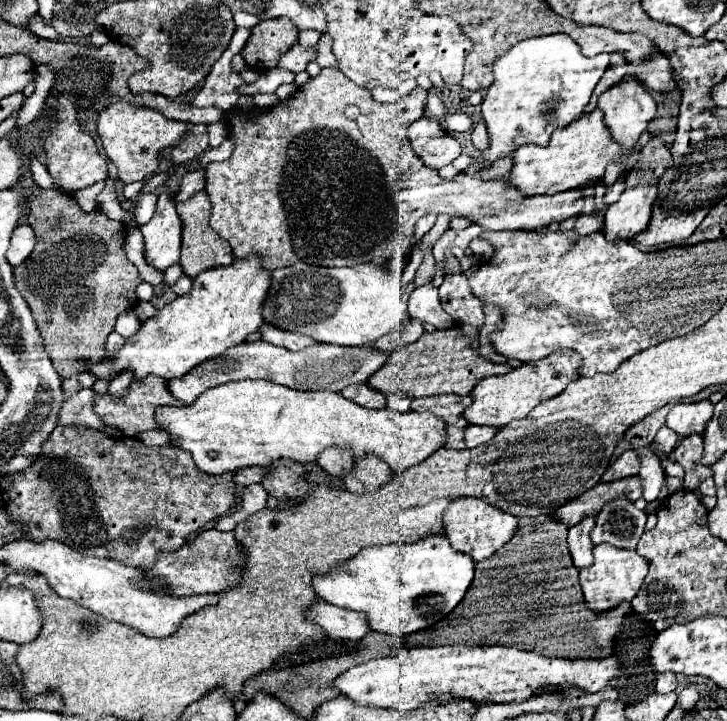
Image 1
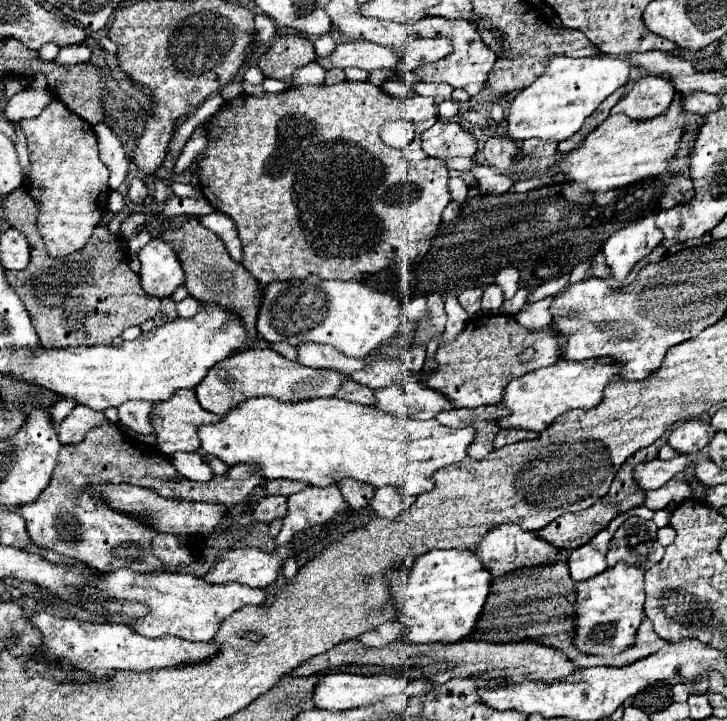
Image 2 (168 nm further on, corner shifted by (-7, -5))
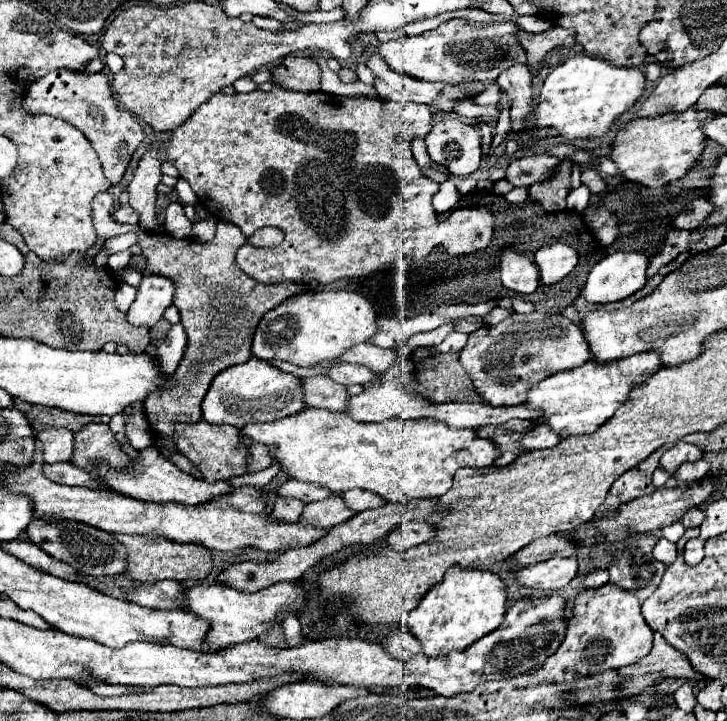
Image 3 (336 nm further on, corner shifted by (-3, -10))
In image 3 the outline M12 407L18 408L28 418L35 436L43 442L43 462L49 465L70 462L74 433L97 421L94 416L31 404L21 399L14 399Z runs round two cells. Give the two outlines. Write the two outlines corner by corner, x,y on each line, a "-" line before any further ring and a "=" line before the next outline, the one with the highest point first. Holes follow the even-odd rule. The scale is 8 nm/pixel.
14,399
12,407
18,408
28,418
34,432
45,429
67,429
73,433
80,432
83,427
97,421
97,417
75,414
55,407
40,406
=
45,429
36,433
43,442
43,462
49,465
70,462
74,451
74,433
67,429

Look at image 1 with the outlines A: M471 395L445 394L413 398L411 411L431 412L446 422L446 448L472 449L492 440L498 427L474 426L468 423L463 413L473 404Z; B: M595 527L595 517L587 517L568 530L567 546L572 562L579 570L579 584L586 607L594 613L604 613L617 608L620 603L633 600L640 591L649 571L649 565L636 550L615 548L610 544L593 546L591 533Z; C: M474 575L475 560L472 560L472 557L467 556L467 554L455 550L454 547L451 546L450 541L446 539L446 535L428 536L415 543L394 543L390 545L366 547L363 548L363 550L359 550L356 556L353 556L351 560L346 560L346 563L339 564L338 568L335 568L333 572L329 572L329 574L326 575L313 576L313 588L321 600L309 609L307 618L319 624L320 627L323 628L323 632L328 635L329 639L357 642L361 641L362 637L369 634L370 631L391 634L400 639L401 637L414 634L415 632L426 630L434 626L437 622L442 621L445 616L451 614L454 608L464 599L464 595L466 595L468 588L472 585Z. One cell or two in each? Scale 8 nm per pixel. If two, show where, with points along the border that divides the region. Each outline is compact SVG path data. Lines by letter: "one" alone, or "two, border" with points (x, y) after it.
A: two, border (471, 425), (462, 433), (467, 448)
B: two, border (595, 547), (592, 550), (593, 561), (579, 571)
C: two, border (321, 600), (324, 599), (334, 605), (360, 611), (365, 616), (372, 630)

